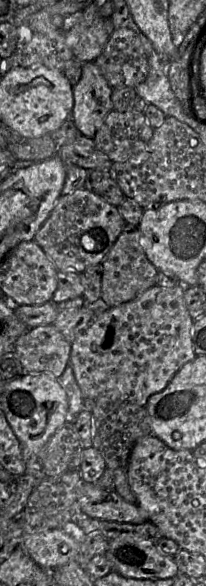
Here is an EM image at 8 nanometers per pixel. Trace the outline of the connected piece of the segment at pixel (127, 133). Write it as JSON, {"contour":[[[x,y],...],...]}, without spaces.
{"contour":[[[134,108],[124,112],[112,109],[93,140],[112,162],[123,162],[143,151],[153,132],[154,128],[143,113]]]}

